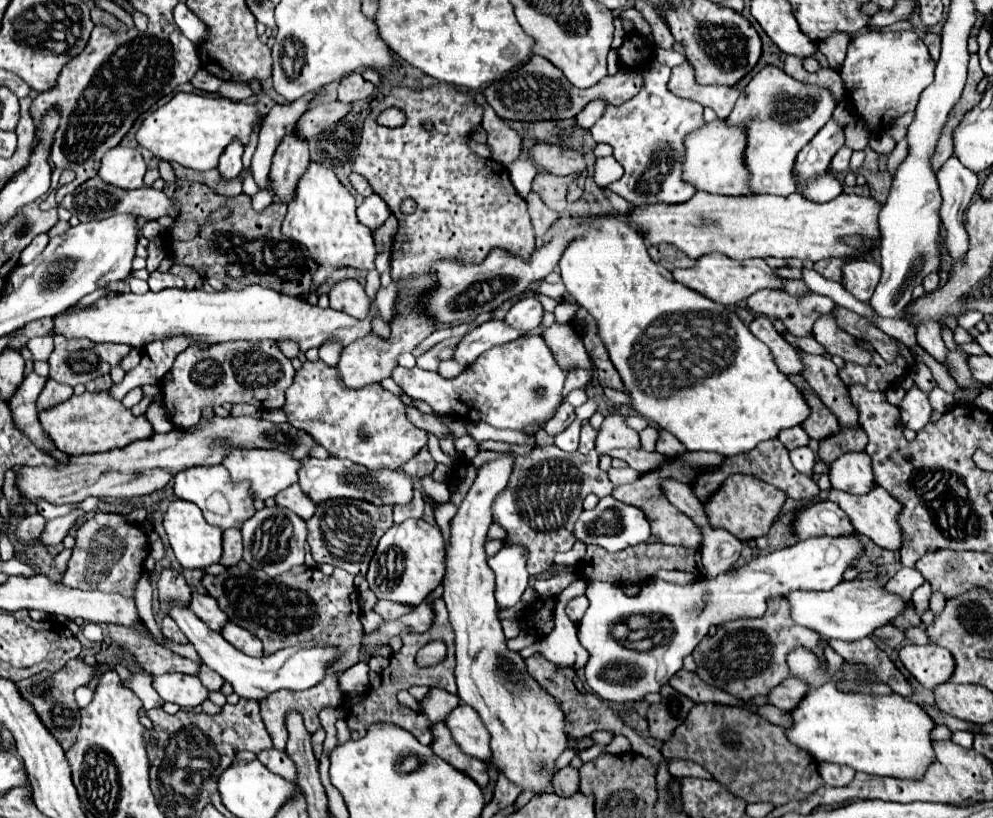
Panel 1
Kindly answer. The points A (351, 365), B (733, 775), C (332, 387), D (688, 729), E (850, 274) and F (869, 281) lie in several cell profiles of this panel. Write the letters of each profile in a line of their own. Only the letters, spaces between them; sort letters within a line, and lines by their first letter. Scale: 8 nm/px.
A
B D
C
E F

